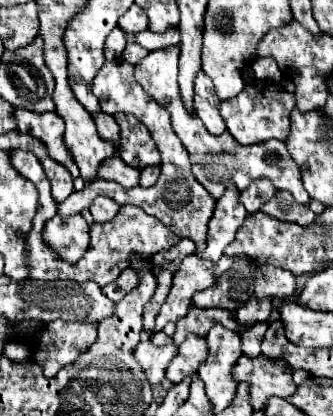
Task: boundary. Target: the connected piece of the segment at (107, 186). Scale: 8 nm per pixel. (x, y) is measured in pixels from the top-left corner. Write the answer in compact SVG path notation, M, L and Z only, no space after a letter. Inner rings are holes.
M124 60L106 62L104 68L100 68L100 72L92 84L92 92L100 100L100 108L106 114L118 114L124 110L124 112L138 116L138 120L144 122L146 128L150 128L150 134L152 134L156 146L160 148L162 174L154 186L150 186L150 188L136 186L130 190L120 188L120 184L116 184L116 182L96 180L92 184L86 184L82 192L72 192L72 196L68 196L68 200L58 204L58 214L60 216L80 214L84 208L90 208L90 204L94 202L96 196L108 196L108 198L116 200L116 204L120 204L120 206L132 204L132 206L144 208L144 212L148 212L150 216L164 222L168 228L172 228L172 232L176 232L182 238L190 238L196 242L198 248L204 248L206 228L208 228L208 222L210 222L212 210L214 210L214 198L208 196L206 188L200 188L200 182L192 176L190 164L188 164L188 152L184 152L184 144L180 144L180 138L172 130L168 110L160 108L160 104L156 104L156 100L152 100L142 90L142 86L134 78L134 66Z

